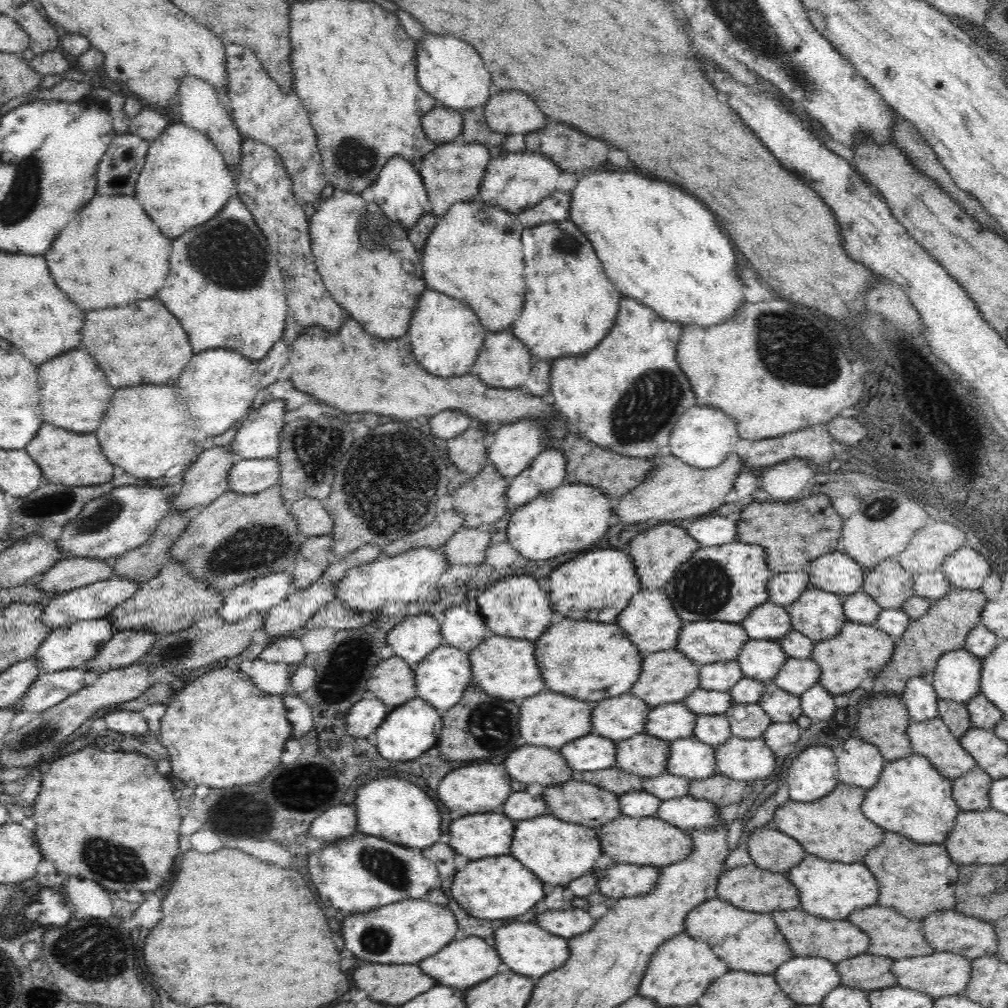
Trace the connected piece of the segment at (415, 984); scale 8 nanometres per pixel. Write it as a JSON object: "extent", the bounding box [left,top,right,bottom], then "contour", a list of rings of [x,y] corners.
{"extent":[352,964,437,1006],"contour":[[[368,964],[352,972],[360,990],[370,998],[386,1004],[402,1006],[430,990],[437,982],[426,976],[418,964]]]}

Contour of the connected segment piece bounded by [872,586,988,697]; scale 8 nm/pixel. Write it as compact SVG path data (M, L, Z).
M954 586L942 598L932 599L930 610L924 616L912 619L904 634L896 638L891 659L873 678L872 695L892 693L901 697L909 678L922 677L926 672L934 672L942 654L961 649L965 645L970 629L980 622L986 604L988 598L980 589L961 589Z

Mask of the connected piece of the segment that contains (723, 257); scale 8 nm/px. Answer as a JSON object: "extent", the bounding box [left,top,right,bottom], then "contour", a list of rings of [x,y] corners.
{"extent":[569,170,744,328],"contour":[[[604,170],[601,173],[590,172],[578,179],[576,186],[569,192],[571,196],[570,203],[570,220],[578,227],[586,238],[592,242],[598,259],[602,263],[606,276],[610,278],[610,282],[622,292],[623,296],[630,297],[638,301],[640,304],[650,307],[652,311],[658,313],[660,317],[675,323],[683,325],[700,325],[704,328],[720,324],[733,318],[733,314],[738,310],[738,306],[744,300],[744,294],[738,290],[736,277],[732,268],[734,268],[734,248],[730,244],[730,240],[722,234],[722,230],[718,228],[714,216],[710,210],[706,210],[694,196],[682,192],[680,188],[670,186],[668,182],[660,182],[660,180],[650,180],[642,174],[636,172],[612,172],[612,170]]]}

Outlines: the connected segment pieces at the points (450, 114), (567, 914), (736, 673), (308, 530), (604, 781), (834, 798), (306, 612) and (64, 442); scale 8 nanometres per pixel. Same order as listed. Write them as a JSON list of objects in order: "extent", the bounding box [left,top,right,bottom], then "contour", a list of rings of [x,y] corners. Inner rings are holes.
[{"extent":[422,104,463,143],"contour":[[[436,104],[430,112],[422,116],[422,128],[426,136],[434,143],[449,143],[460,138],[463,129],[460,111]]]},{"extent":[535,909,595,939],"contour":[[[584,909],[547,910],[535,917],[540,928],[566,939],[590,930],[595,923],[595,919]]]},{"extent":[699,662,743,691],"contour":[[[728,662],[701,665],[699,670],[699,687],[704,690],[729,691],[743,676],[740,665]]]},{"extent":[290,498,334,537],"contour":[[[316,498],[296,500],[290,508],[298,522],[298,531],[307,537],[328,535],[334,528],[333,519],[326,510],[325,501]]]},{"extent":[578,766,642,795],"contour":[[[616,766],[601,771],[586,771],[578,776],[586,783],[595,784],[600,788],[621,795],[630,791],[642,790],[642,777],[627,773]]]},{"extent":[773,782,884,862],"contour":[[[838,782],[829,795],[810,802],[794,802],[788,799],[778,805],[773,820],[776,828],[798,840],[808,854],[814,854],[824,860],[838,862],[862,862],[868,850],[882,842],[884,830],[870,822],[860,810],[867,789]]]},{"extent":[263,543,383,636],"contour":[[[376,543],[364,544],[356,552],[352,552],[345,557],[332,559],[332,563],[324,572],[322,576],[313,582],[309,588],[302,589],[301,591],[293,590],[292,594],[283,599],[280,604],[273,606],[266,614],[263,629],[268,636],[289,636],[293,631],[302,628],[316,612],[320,612],[326,604],[336,600],[338,584],[340,580],[346,576],[346,572],[350,568],[370,564],[376,559],[383,557],[382,548]]]},{"extent":[25,424,114,486],"contour":[[[42,424],[38,430],[38,436],[29,440],[25,446],[28,455],[34,463],[42,470],[46,480],[54,484],[66,484],[66,486],[93,486],[110,483],[114,466],[106,460],[106,456],[100,450],[100,443],[96,440],[96,434],[84,434],[54,428],[52,424]]]}]

